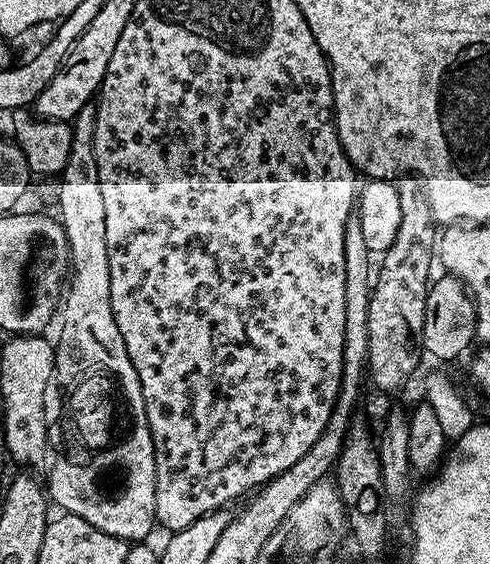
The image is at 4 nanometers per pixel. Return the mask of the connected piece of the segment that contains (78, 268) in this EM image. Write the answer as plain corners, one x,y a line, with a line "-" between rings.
93,104
85,105
72,122
72,151
68,151
68,163
64,163
60,176
57,178
58,199
56,216
66,228
66,238
70,248
70,263
68,266
68,284
64,289
64,300
60,305
60,321
62,317
62,334
56,337
57,345
70,345
74,353
90,353
90,357
106,361
110,369
118,369
122,373
126,392
133,401
134,413
137,414
137,428
134,429
133,441
123,445
118,453
106,453
106,457
98,457
98,461
82,461
73,465
70,461
62,461
50,469
50,485
48,481
48,497
51,502
59,505
59,510
82,517
92,527
104,531
108,535
118,537
127,543
142,543
147,540
153,529
156,529
154,512
156,511
156,459
154,444
148,427
148,419
144,411
144,395
140,387
140,379
136,375
136,367
132,367
132,359
128,359
128,351
124,347
124,339
120,335
120,327
116,327
116,319
112,315
110,302
110,272
108,271
108,243
104,227
104,199
100,192
100,171
96,167
96,108

